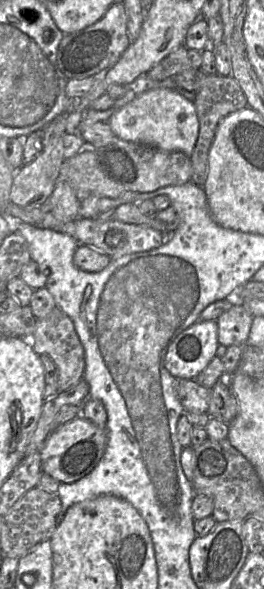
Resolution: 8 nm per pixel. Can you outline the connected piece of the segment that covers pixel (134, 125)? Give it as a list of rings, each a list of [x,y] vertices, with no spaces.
[[[156,88],[137,95],[118,109],[107,123],[113,134],[121,140],[182,152],[187,156],[192,152],[199,130],[194,103],[167,88]]]

